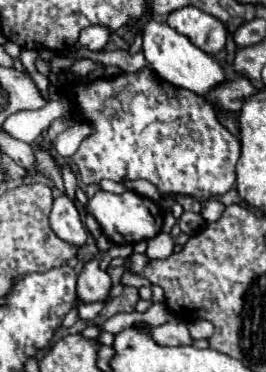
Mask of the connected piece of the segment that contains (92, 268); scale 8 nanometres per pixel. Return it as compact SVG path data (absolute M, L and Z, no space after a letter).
M98 251L94 259L90 259L88 263L84 263L82 273L78 275L78 297L84 303L92 303L92 301L106 301L108 293L110 293L110 275L102 269L102 259L104 259L106 251Z

